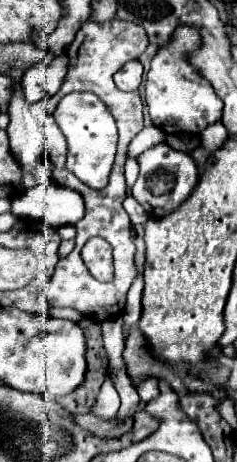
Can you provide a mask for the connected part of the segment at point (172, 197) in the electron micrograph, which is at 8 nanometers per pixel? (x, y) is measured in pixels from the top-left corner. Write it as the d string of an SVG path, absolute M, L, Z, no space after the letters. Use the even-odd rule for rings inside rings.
M159 142L159 144L151 146L149 150L145 150L143 154L137 156L137 162L139 162L141 170L139 170L139 178L137 178L135 186L131 188L131 194L145 208L149 218L161 218L163 214L169 214L195 188L199 170L197 170L193 158L185 152L173 150L167 142Z

